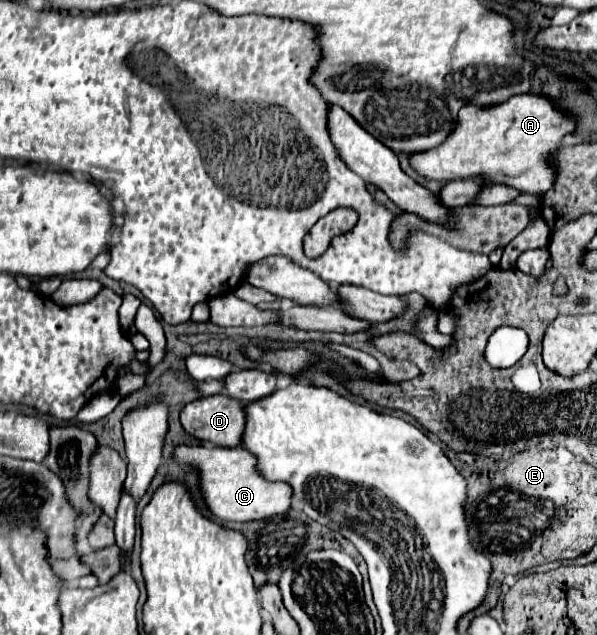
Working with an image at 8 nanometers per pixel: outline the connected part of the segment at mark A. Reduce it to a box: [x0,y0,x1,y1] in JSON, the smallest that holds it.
[409,94,573,196]

